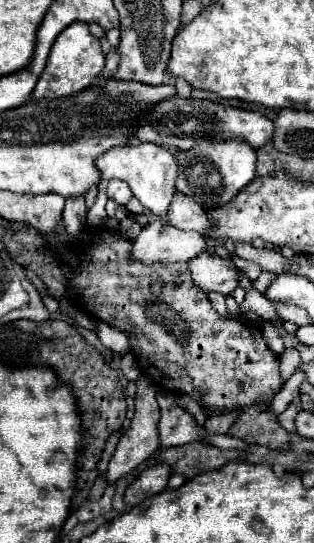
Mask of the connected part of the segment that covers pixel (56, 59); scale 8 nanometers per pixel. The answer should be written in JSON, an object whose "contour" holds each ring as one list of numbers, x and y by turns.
{"contour":[[85,22,69,24,53,42,47,66,33,90,35,98,63,98,85,90,103,70,103,50,99,38,95,38]]}

